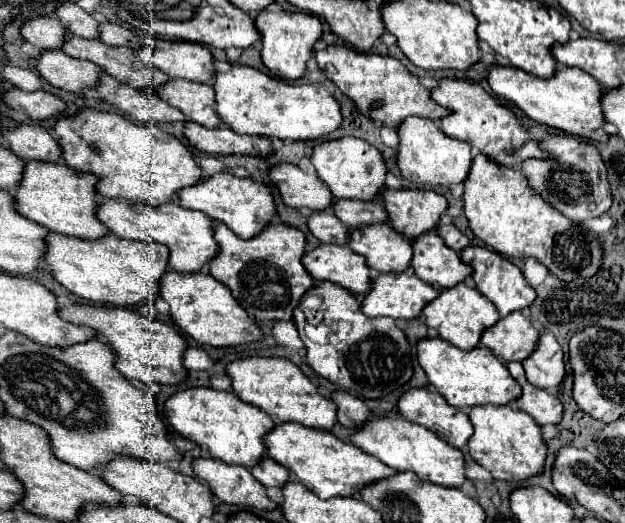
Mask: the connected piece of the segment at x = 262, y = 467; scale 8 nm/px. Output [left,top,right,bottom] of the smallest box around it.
[250,456,288,488]

